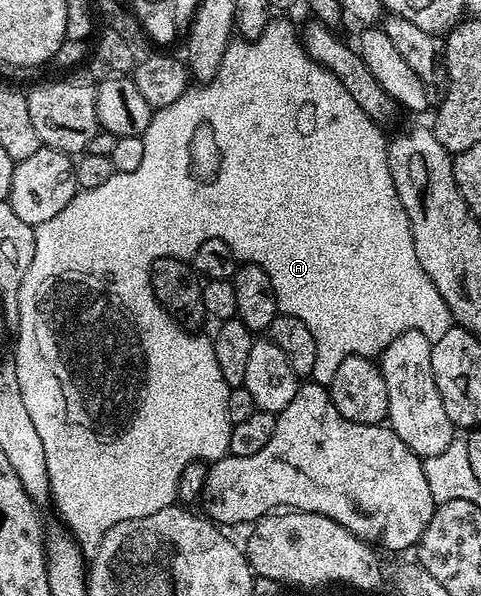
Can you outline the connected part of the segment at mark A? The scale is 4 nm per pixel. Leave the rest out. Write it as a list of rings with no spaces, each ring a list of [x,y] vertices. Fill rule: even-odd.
[[[272,19],[269,20],[266,31],[262,31],[262,35],[257,41],[236,39],[229,44],[226,55],[222,55],[222,63],[212,81],[205,81],[195,87],[190,87],[178,99],[174,99],[174,103],[170,103],[170,107],[162,107],[153,112],[150,127],[146,127],[143,135],[144,154],[142,155],[142,163],[137,169],[125,173],[113,173],[110,179],[106,179],[106,183],[102,183],[102,187],[77,192],[72,201],[66,203],[66,207],[62,207],[62,211],[58,211],[58,215],[54,215],[54,219],[46,219],[46,223],[35,226],[34,259],[30,259],[30,267],[22,279],[22,287],[18,291],[18,315],[20,316],[20,327],[16,331],[18,387],[22,391],[22,403],[26,403],[26,412],[30,414],[34,428],[37,429],[38,436],[42,439],[42,447],[46,450],[46,465],[47,470],[50,471],[50,491],[52,492],[51,504],[53,506],[56,504],[56,509],[60,512],[61,519],[64,520],[61,521],[63,528],[72,534],[74,540],[82,546],[85,554],[91,555],[96,552],[96,546],[102,543],[102,539],[106,535],[106,531],[110,531],[110,527],[130,519],[142,519],[146,515],[154,515],[154,511],[162,511],[166,507],[173,505],[177,500],[176,492],[178,491],[180,476],[182,471],[186,471],[186,467],[195,465],[197,462],[211,463],[220,461],[223,457],[229,456],[230,431],[233,426],[230,423],[230,415],[228,414],[230,387],[226,383],[226,379],[222,379],[222,375],[218,371],[218,359],[214,359],[212,337],[208,335],[206,337],[196,337],[200,335],[185,329],[183,325],[179,325],[158,303],[158,299],[152,290],[152,264],[160,257],[190,259],[194,255],[194,251],[198,251],[198,247],[202,243],[206,243],[206,239],[222,239],[222,243],[226,243],[226,247],[230,247],[230,251],[234,251],[234,255],[241,262],[260,265],[262,271],[266,271],[266,275],[270,275],[270,283],[274,283],[274,287],[278,290],[280,312],[286,315],[294,315],[294,319],[302,319],[302,323],[306,323],[306,328],[314,334],[314,343],[318,347],[318,359],[314,359],[314,371],[311,380],[315,384],[325,387],[330,383],[334,371],[338,371],[338,366],[346,359],[350,359],[350,355],[375,358],[384,352],[384,349],[391,341],[398,339],[398,335],[402,335],[406,331],[422,331],[422,335],[426,335],[428,341],[434,342],[442,339],[442,335],[446,335],[446,331],[453,328],[452,312],[446,307],[446,299],[442,299],[442,295],[438,295],[438,287],[434,287],[430,275],[426,275],[426,271],[422,271],[422,263],[418,263],[418,255],[414,255],[414,235],[410,231],[410,219],[406,219],[402,199],[398,199],[398,191],[394,187],[394,179],[390,175],[390,167],[388,166],[386,136],[384,137],[384,133],[380,129],[383,128],[377,122],[371,121],[366,115],[366,111],[362,111],[362,107],[358,107],[358,103],[354,103],[350,91],[346,91],[346,87],[342,87],[342,83],[338,79],[334,79],[334,75],[330,71],[323,69],[319,61],[308,54],[304,42],[300,40],[297,26],[292,26],[288,21]]]

